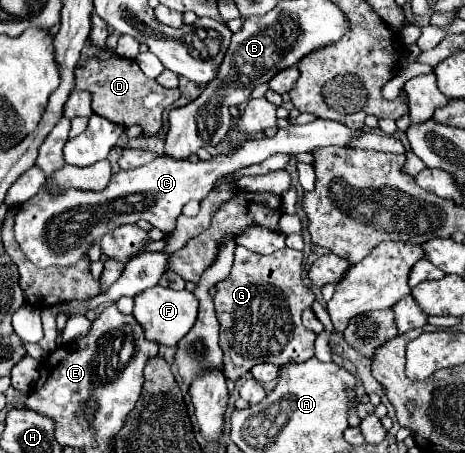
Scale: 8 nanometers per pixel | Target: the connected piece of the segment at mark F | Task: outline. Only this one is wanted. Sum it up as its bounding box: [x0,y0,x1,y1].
[133,287,199,347]

